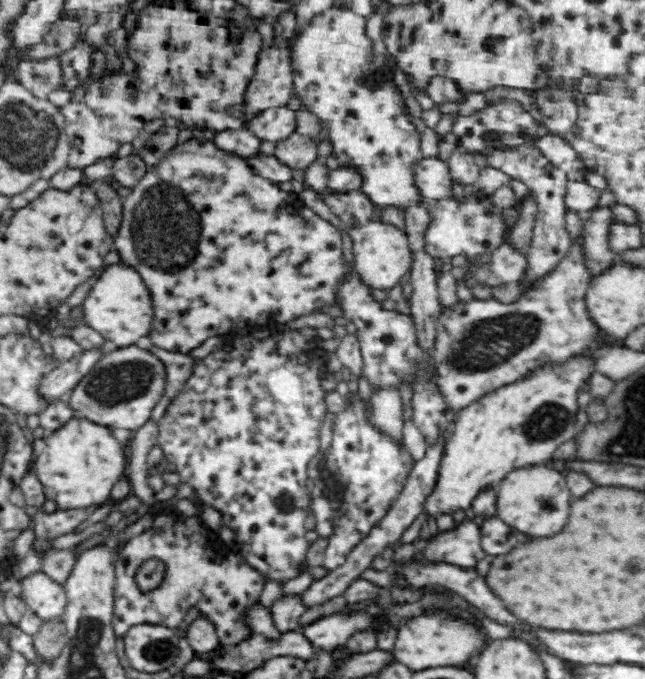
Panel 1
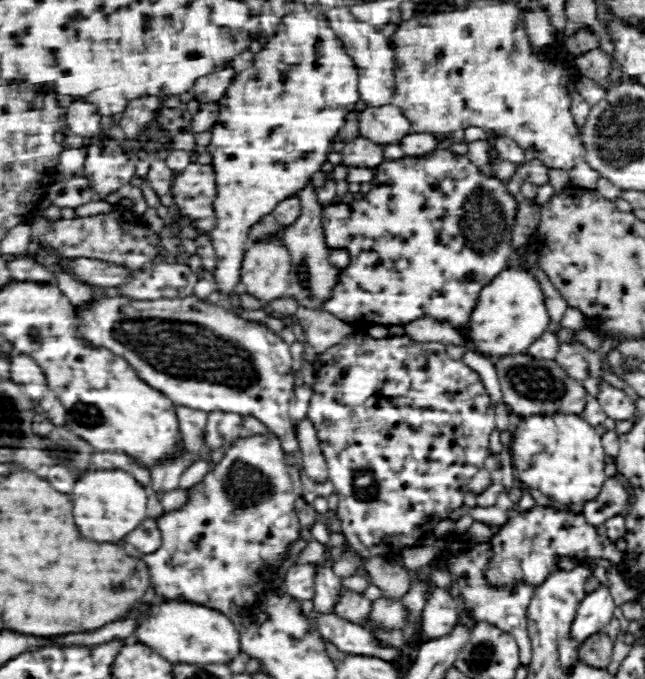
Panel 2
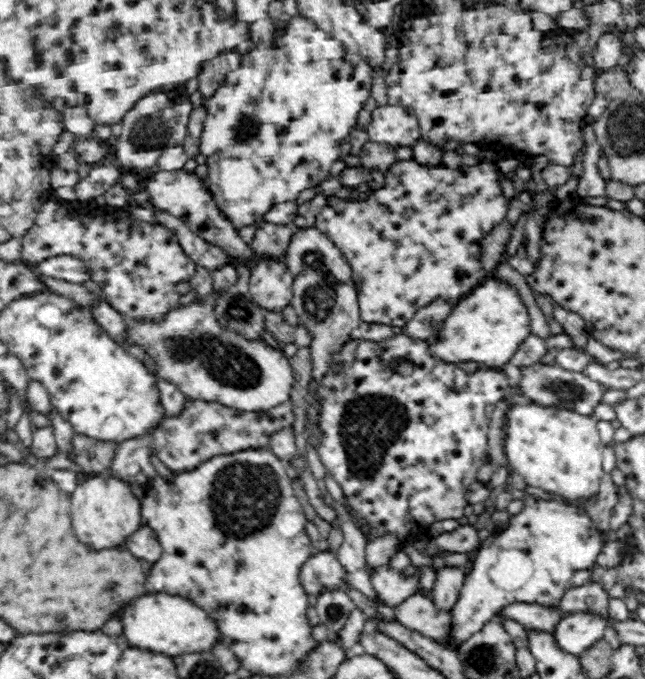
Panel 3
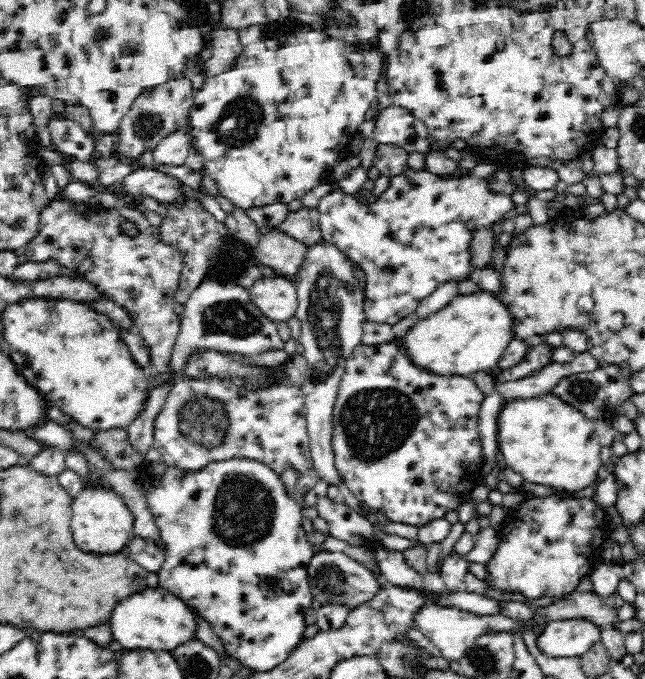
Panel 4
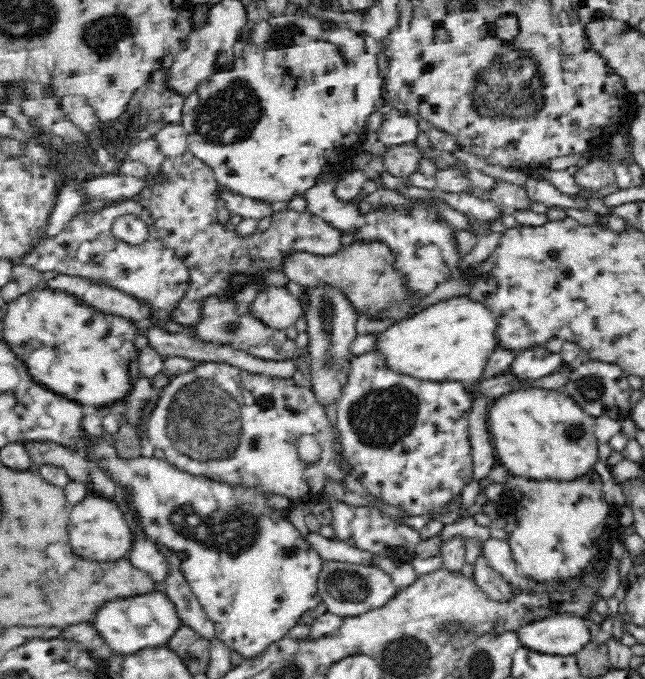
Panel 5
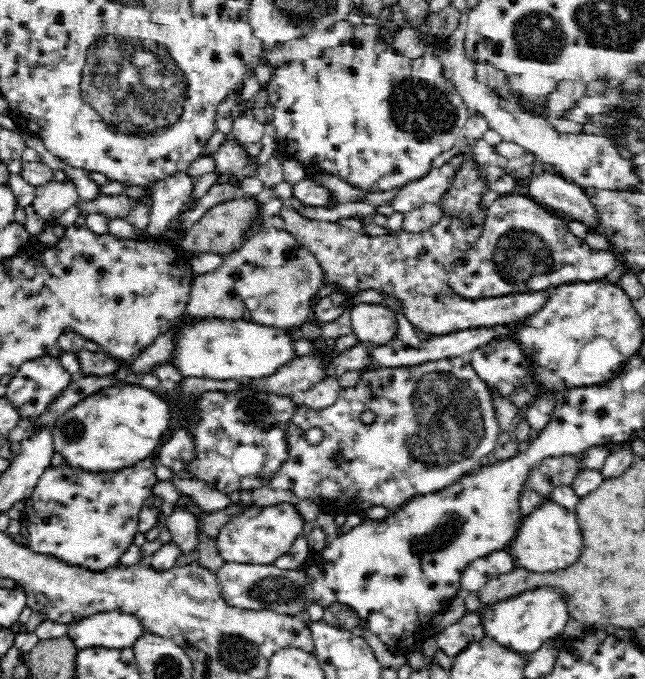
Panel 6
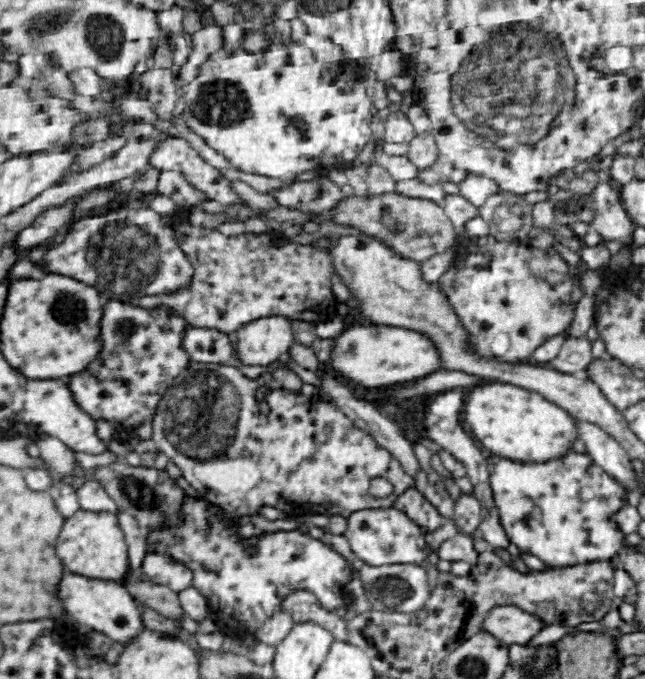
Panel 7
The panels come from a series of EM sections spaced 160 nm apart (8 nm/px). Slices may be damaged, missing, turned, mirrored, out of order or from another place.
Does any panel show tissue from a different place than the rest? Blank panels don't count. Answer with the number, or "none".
none

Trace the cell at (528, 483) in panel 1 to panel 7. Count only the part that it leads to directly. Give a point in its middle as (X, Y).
(93, 544)

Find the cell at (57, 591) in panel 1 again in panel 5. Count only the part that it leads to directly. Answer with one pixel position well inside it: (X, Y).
(561, 635)

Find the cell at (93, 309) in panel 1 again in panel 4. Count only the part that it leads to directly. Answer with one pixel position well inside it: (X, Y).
(470, 334)

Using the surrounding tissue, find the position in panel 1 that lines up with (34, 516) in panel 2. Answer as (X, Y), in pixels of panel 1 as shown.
(610, 516)

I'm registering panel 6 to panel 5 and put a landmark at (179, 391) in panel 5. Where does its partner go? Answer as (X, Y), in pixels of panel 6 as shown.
(465, 391)

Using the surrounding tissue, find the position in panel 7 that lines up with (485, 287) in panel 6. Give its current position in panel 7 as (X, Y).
(159, 287)

